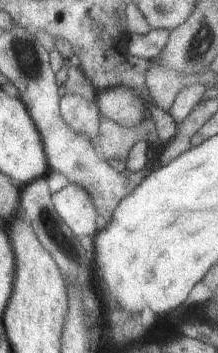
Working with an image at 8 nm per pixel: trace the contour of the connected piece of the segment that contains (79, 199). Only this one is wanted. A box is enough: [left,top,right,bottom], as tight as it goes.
[51,184,97,238]

